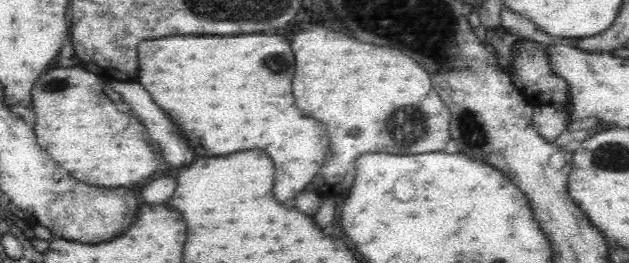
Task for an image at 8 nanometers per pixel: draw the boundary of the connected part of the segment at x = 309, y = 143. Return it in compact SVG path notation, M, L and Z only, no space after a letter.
M251 33L235 37L233 47L233 35L173 35L147 39L137 46L136 82L169 113L197 155L215 157L265 147L275 161L273 191L281 203L293 199L312 181L325 161L329 139L325 127L315 119L303 117L293 101L291 81L295 77L295 59L287 39Z

